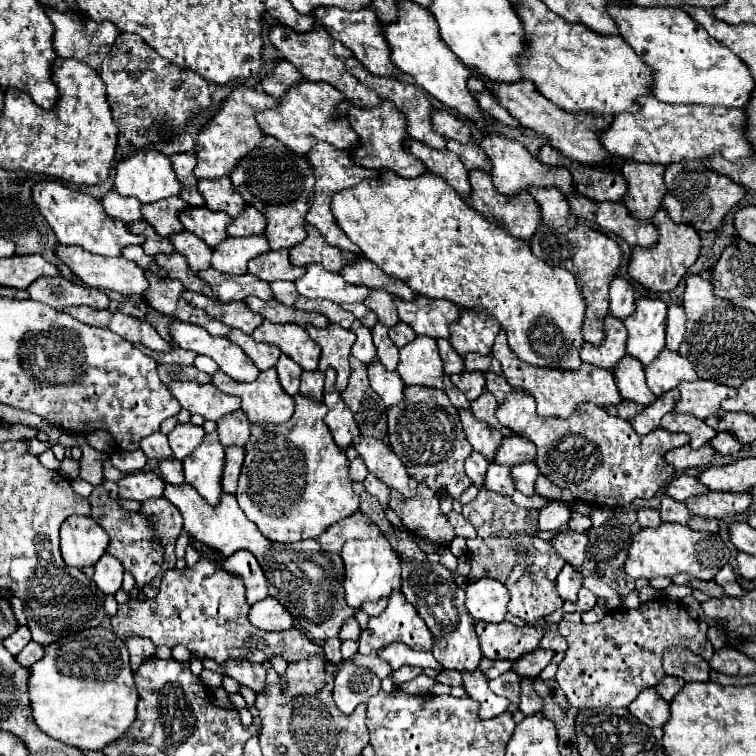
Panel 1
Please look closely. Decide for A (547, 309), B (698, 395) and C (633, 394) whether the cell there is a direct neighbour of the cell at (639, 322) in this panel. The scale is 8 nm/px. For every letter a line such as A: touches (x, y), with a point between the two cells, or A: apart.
A: apart
B: apart
C: touches (636, 358)

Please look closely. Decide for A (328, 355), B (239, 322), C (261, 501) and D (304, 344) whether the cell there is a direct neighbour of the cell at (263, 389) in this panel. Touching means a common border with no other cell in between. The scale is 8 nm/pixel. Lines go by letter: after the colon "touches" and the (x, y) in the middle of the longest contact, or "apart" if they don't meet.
A: apart
B: apart
C: touches (279, 423)
D: apart

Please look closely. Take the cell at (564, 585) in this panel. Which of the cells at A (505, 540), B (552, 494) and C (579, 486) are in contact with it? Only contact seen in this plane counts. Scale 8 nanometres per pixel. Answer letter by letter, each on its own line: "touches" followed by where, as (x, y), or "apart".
A: touches (555, 583)
B: apart
C: apart

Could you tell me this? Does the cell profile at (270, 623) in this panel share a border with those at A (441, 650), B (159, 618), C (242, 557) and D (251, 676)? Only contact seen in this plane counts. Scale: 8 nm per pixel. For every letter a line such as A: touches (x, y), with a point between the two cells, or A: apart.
A: apart
B: touches (261, 628)
C: touches (258, 601)
D: apart

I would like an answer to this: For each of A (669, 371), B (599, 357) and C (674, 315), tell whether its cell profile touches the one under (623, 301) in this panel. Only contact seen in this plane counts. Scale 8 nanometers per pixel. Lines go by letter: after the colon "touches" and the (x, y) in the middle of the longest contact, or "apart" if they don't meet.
A: apart
B: touches (615, 316)
C: apart

